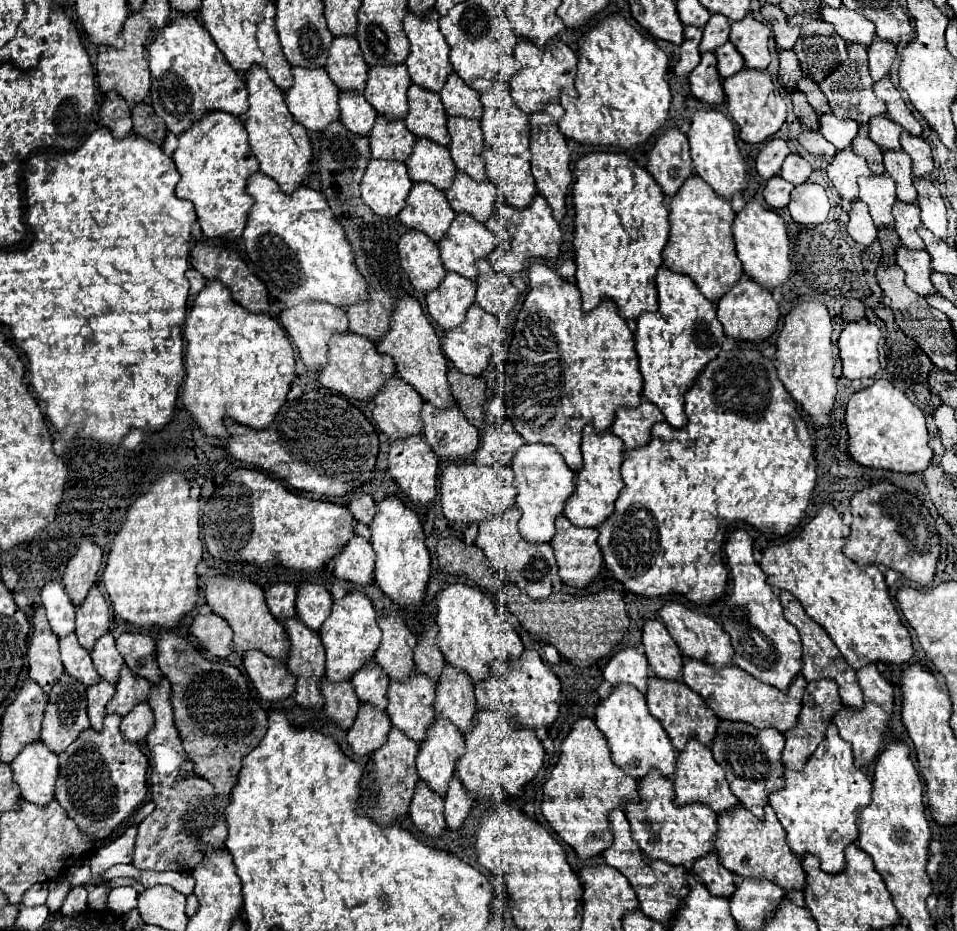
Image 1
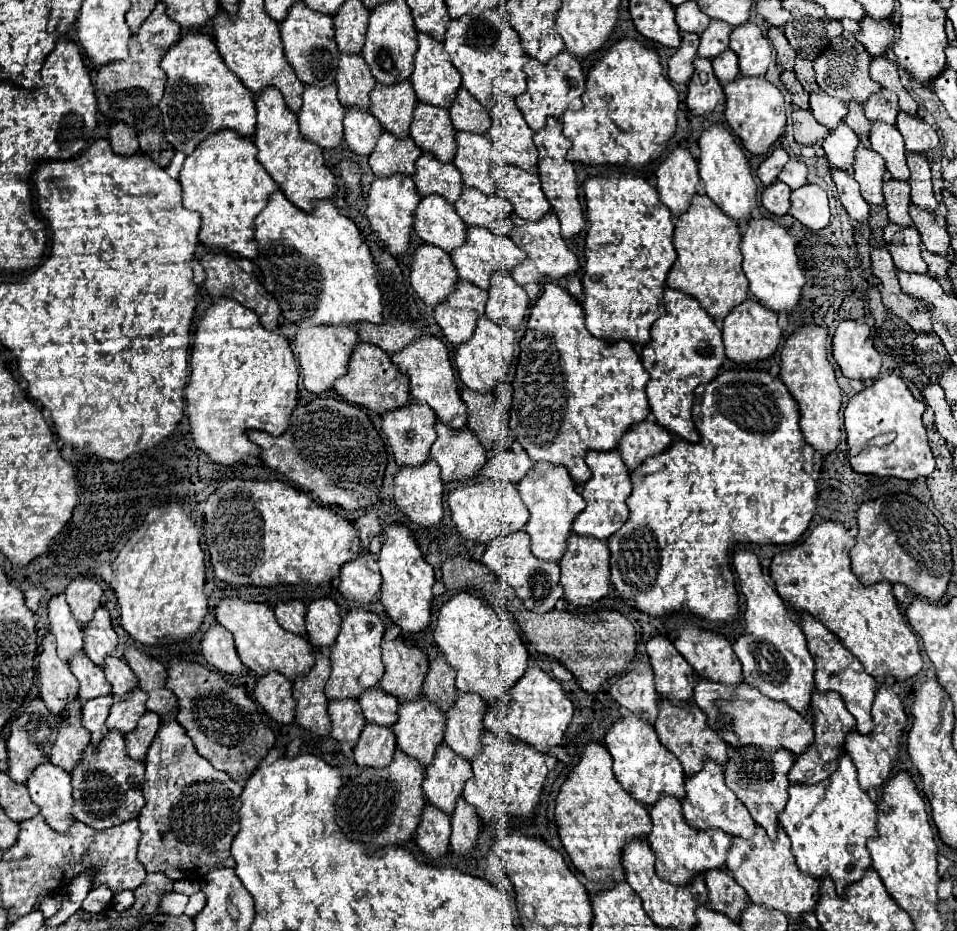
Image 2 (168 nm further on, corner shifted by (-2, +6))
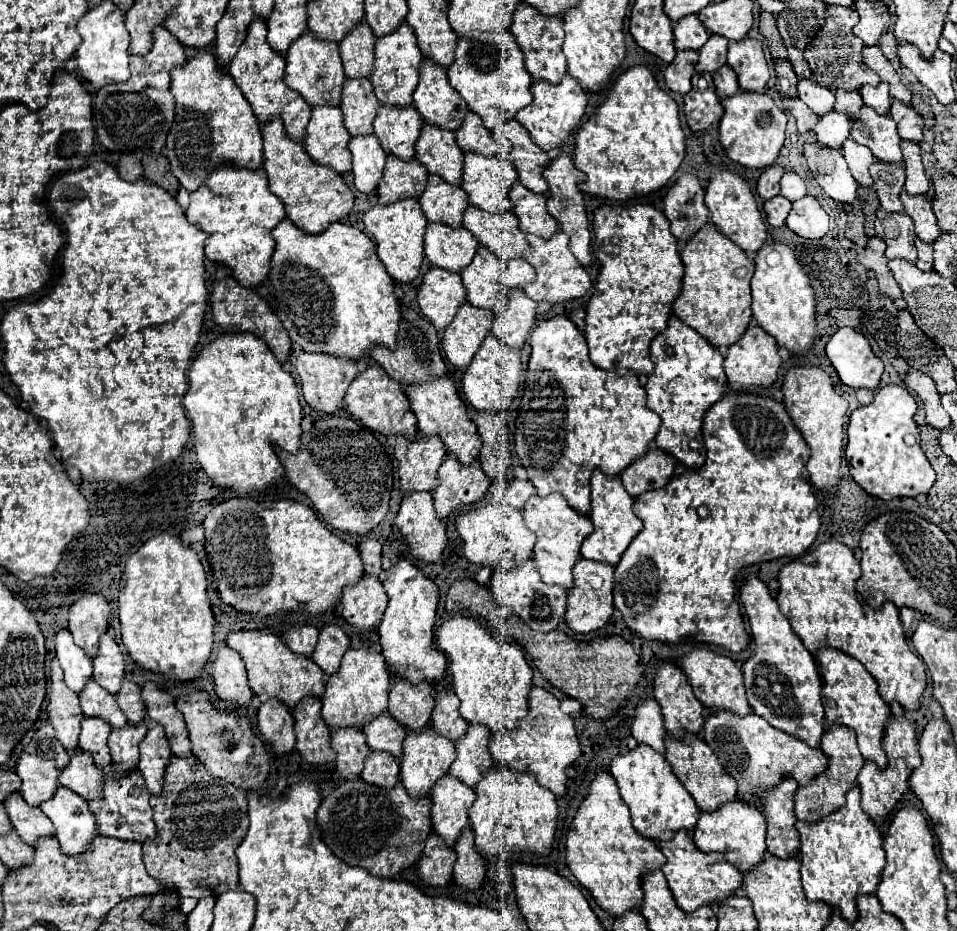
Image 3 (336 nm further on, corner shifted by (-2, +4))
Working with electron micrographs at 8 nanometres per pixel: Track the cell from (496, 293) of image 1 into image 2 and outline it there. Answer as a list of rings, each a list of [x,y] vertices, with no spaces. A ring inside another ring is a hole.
[[[493,271],[485,315],[499,325],[519,329],[527,317],[529,297],[525,289],[513,281],[509,271]]]

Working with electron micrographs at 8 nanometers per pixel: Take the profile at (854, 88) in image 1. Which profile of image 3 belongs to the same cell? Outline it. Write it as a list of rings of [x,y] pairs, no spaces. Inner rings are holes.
[[[827,5],[825,11],[825,25],[819,29],[819,33],[815,35],[815,39],[811,41],[811,45],[807,45],[807,49],[803,51],[813,79],[835,91],[835,89],[859,89],[861,85],[877,85],[881,79],[875,71],[871,71],[869,67],[865,67],[865,63],[861,61],[861,49],[863,49],[863,41],[859,37],[853,35],[853,27],[857,25],[859,15],[853,7],[841,7],[841,5]]]

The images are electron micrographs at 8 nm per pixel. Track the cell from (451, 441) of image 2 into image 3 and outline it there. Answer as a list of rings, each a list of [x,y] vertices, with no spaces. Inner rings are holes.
[[[447,455],[443,467],[439,467],[439,487],[433,493],[437,517],[445,521],[463,507],[479,503],[485,497],[487,487],[489,479],[477,461],[473,465],[459,465],[459,461]]]

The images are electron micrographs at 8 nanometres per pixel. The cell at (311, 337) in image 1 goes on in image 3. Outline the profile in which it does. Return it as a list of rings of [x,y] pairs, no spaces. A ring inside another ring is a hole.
[[[297,353],[295,363],[299,381],[301,381],[301,393],[305,403],[323,415],[335,415],[343,407],[343,397],[351,385],[351,381],[357,377],[359,367],[357,363],[351,363],[347,359],[331,359],[331,355],[319,355],[319,353]]]

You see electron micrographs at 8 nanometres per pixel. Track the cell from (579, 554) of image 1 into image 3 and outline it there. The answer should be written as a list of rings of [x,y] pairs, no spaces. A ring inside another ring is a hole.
[[[579,559],[573,575],[575,575],[575,587],[569,591],[567,613],[565,613],[567,627],[579,635],[587,635],[603,629],[613,615],[613,593],[611,593],[613,567],[607,567],[605,563],[591,563],[587,559]]]

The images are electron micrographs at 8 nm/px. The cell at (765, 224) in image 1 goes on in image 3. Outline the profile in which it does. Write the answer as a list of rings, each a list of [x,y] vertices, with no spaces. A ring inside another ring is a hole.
[[[767,243],[755,257],[755,275],[751,279],[751,293],[753,293],[753,319],[761,329],[765,329],[771,337],[775,337],[779,347],[785,347],[793,355],[807,355],[811,345],[817,337],[817,321],[815,321],[815,295],[809,285],[807,273],[797,263],[793,249],[783,243]]]

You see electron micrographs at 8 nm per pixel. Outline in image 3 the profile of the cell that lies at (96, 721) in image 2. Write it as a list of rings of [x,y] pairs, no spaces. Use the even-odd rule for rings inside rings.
[[[83,719],[81,735],[79,735],[79,747],[91,753],[95,765],[99,769],[107,769],[111,765],[111,753],[107,747],[107,737],[111,733],[111,727],[99,719]]]

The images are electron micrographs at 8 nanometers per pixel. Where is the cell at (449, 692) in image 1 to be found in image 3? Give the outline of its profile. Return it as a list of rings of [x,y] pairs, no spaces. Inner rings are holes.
[[[469,725],[467,735],[455,745],[457,759],[453,761],[449,775],[475,789],[475,785],[485,777],[489,767],[493,765],[491,749],[489,749],[491,733],[483,725]]]

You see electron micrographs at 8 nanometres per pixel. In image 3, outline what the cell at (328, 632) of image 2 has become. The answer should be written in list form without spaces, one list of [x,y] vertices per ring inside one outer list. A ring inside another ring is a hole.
[[[327,625],[319,633],[319,641],[317,641],[317,647],[311,659],[323,669],[325,675],[335,675],[349,647],[351,647],[349,637],[341,631],[341,627]]]

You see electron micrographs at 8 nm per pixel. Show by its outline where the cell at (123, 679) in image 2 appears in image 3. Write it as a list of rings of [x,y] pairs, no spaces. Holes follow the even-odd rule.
[[[125,679],[123,681],[123,687],[121,691],[115,695],[121,711],[127,715],[127,719],[135,725],[141,725],[145,721],[145,715],[147,715],[147,709],[145,709],[145,703],[141,699],[141,687],[135,685],[133,681]]]

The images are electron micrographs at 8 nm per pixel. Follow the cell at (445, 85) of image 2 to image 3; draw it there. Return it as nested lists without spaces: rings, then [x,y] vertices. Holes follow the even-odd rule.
[[[423,59],[421,63],[419,85],[413,99],[415,109],[421,113],[425,123],[449,131],[457,131],[469,111],[465,99],[449,85],[445,69],[429,59]]]

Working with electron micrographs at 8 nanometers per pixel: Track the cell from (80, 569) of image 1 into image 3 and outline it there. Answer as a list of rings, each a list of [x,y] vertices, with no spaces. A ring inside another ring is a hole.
[[[99,593],[83,595],[83,599],[69,609],[69,631],[87,657],[93,659],[97,655],[99,637],[109,629],[109,621],[109,603]]]

